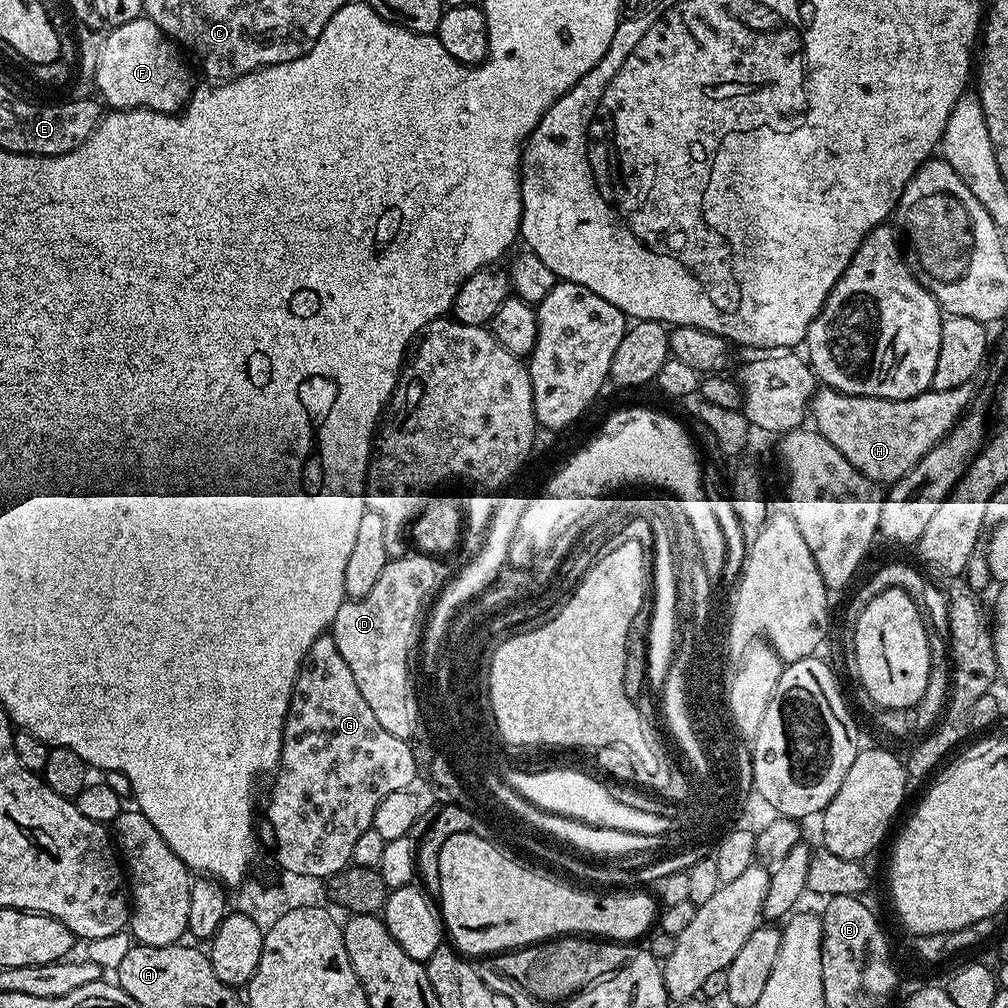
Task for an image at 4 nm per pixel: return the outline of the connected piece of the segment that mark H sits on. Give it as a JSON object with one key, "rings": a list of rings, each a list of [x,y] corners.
{"rings":[[[967,383],[945,392],[929,390],[905,400],[883,400],[873,396],[851,396],[839,392],[837,388],[820,386],[812,396],[810,420],[816,423],[813,424],[815,431],[824,436],[830,446],[837,448],[862,475],[877,482],[895,482],[902,479],[935,444],[939,444],[956,427],[972,402],[972,387],[971,383]]]}

